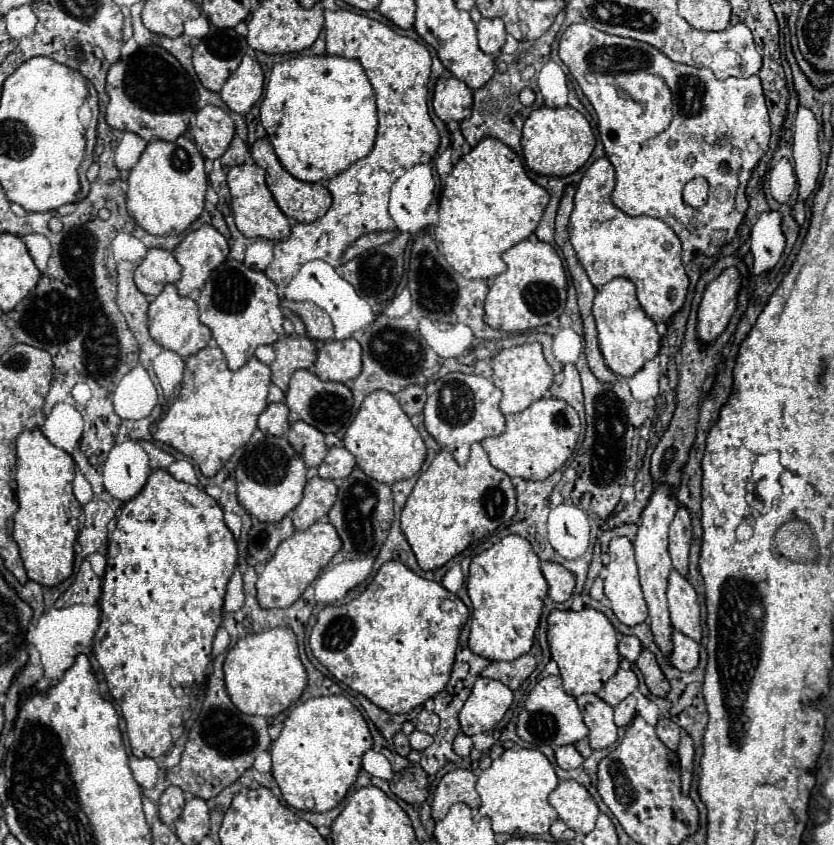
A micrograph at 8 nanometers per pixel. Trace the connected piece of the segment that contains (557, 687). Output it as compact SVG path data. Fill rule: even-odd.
M549 675L545 679L541 679L529 693L525 707L517 719L517 735L527 741L533 743L537 747L541 745L549 745L553 749L561 747L561 745L569 745L569 743L577 743L581 739L585 739L589 733L587 725L583 723L583 715L575 703L575 697L567 695L563 691L561 679L555 675Z

